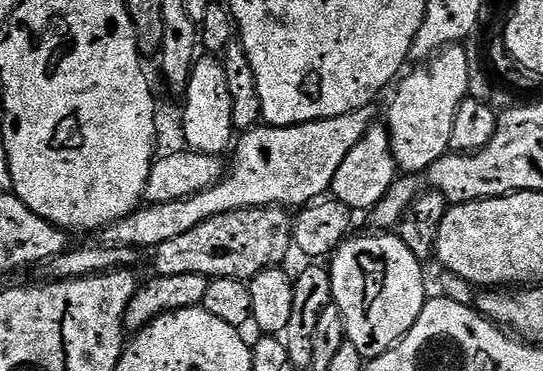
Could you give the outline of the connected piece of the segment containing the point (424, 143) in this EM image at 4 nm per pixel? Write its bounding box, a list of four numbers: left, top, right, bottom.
[387,45,470,176]

